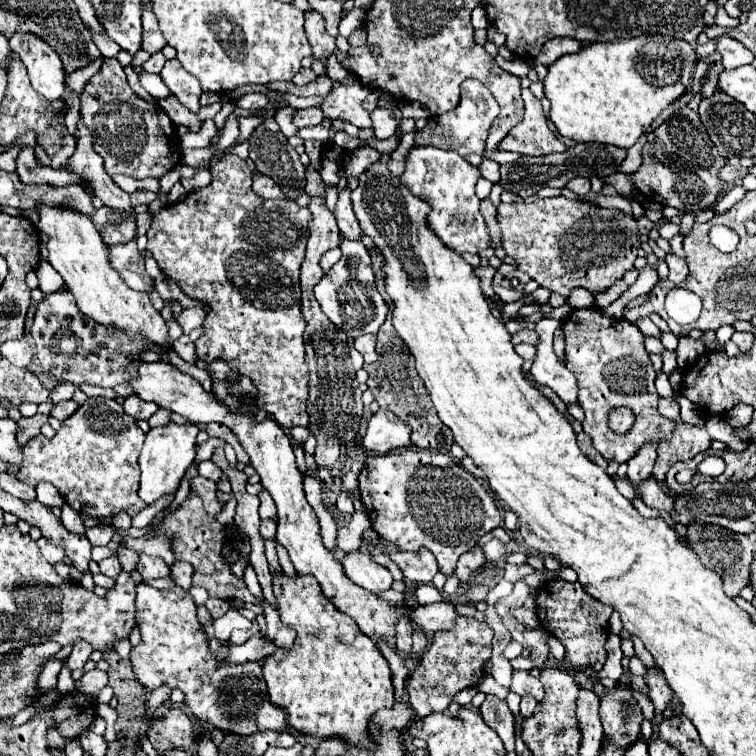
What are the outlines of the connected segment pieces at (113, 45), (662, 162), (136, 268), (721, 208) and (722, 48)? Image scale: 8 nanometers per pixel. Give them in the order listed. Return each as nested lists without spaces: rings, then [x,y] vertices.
[[[94,35],[94,43],[96,43],[96,47],[100,49],[100,53],[104,57],[114,57],[120,51],[120,45],[116,41],[112,41],[110,37],[106,37],[106,35]]]
[[[684,107],[648,133],[648,143],[642,151],[642,165],[634,173],[634,185],[650,201],[676,207],[684,213],[696,213],[708,209],[716,201],[716,195],[726,189],[726,185],[716,177],[724,163],[726,159],[718,155],[698,113]]]
[[[130,241],[126,245],[108,247],[108,261],[118,271],[118,275],[124,279],[124,283],[132,289],[150,291],[154,281],[144,271],[144,259],[138,255],[136,241]]]
[[[737,185],[723,195],[716,203],[716,214],[722,214],[729,210],[732,205],[741,200],[746,194],[746,190],[741,185]]]
[[[726,35],[718,39],[716,51],[722,55],[724,69],[736,69],[740,65],[752,63],[752,59],[754,59],[752,51],[748,51],[740,41],[736,41],[732,37],[726,37]]]

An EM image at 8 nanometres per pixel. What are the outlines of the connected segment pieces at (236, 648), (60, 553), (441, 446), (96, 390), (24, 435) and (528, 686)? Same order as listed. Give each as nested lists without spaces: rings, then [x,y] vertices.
[[[254,635],[242,645],[228,643],[228,649],[230,649],[230,655],[228,655],[230,663],[246,663],[246,661],[262,661],[264,657],[272,655],[276,645],[262,635]]]
[[[42,537],[42,539],[38,539],[38,547],[40,547],[40,551],[42,551],[42,555],[46,557],[46,561],[48,563],[58,563],[58,561],[62,561],[64,557],[66,557],[66,553],[64,553],[64,549],[62,547],[58,547],[58,545],[52,545],[46,537]]]
[[[382,325],[378,331],[378,343],[376,343],[378,361],[366,367],[368,371],[368,389],[372,391],[378,405],[386,411],[392,411],[398,419],[410,425],[412,429],[412,443],[420,449],[432,449],[432,451],[448,451],[452,445],[452,433],[444,423],[440,423],[436,409],[432,407],[432,401],[428,399],[428,391],[424,391],[424,383],[414,369],[414,359],[404,341],[396,335],[396,329],[392,325]]]
[[[80,385],[80,389],[90,398],[90,397],[106,397],[108,399],[116,399],[118,397],[117,393],[111,388],[103,388],[92,385]]]
[[[36,413],[34,417],[22,417],[18,421],[18,433],[16,433],[18,445],[24,447],[30,439],[34,439],[40,433],[40,427],[44,423],[48,423],[48,415],[42,415],[42,413]]]
[[[514,671],[514,673],[512,673],[510,691],[518,693],[518,695],[530,693],[530,695],[536,697],[538,703],[540,703],[540,699],[542,699],[542,683],[540,683],[536,677],[532,677],[528,671]]]

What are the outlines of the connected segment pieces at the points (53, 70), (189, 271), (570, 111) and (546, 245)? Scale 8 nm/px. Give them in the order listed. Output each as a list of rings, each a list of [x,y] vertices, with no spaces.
[[[16,31],[10,37],[10,47],[26,65],[32,87],[48,101],[62,99],[64,69],[62,59],[56,51],[38,35],[24,31]]]
[[[224,155],[210,172],[212,183],[208,187],[188,193],[184,201],[168,203],[152,217],[146,233],[148,249],[160,271],[174,279],[190,299],[206,301],[212,307],[202,325],[204,335],[194,341],[198,359],[208,361],[220,357],[236,363],[240,373],[248,375],[260,391],[256,407],[266,409],[286,429],[308,427],[308,363],[302,337],[306,321],[300,309],[300,265],[304,261],[308,221],[312,215],[292,199],[260,199],[254,195],[252,171],[236,155]]]
[[[638,35],[632,39],[614,39],[606,43],[584,45],[580,53],[564,55],[548,67],[544,93],[550,101],[550,121],[556,125],[562,137],[574,139],[578,143],[596,141],[628,149],[672,101],[688,91],[696,59],[698,55],[694,53],[694,47],[690,43],[664,35]]]
[[[562,195],[534,203],[500,203],[496,219],[502,231],[502,247],[510,257],[516,259],[518,269],[536,279],[540,287],[556,291],[564,297],[568,297],[570,289],[574,287],[586,287],[588,291],[596,293],[622,279],[622,275],[634,267],[634,259],[638,255],[636,247],[640,247],[634,217],[622,213],[620,209],[604,209],[588,201],[566,199]]]

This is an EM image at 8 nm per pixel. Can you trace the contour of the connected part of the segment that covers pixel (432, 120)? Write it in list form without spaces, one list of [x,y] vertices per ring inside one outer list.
[[[466,79],[462,83],[460,105],[454,111],[448,111],[444,115],[428,117],[426,127],[416,133],[416,145],[422,145],[422,147],[432,145],[438,149],[454,151],[462,157],[466,157],[470,153],[482,155],[486,137],[488,137],[488,129],[490,129],[490,125],[498,113],[500,113],[500,109],[498,109],[498,103],[492,99],[492,93],[482,83],[478,83],[476,79]]]

